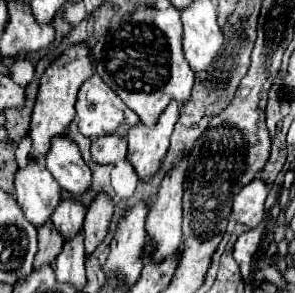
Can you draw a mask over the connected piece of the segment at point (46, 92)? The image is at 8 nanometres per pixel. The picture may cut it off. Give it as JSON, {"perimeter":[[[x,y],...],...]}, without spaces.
{"perimeter":[[[85,44],[69,46],[43,72],[39,80],[39,92],[37,92],[37,102],[33,108],[33,118],[31,118],[31,140],[33,140],[31,158],[43,158],[49,152],[51,138],[67,132],[69,122],[75,118],[77,90],[91,74],[93,74],[93,58]]]}

